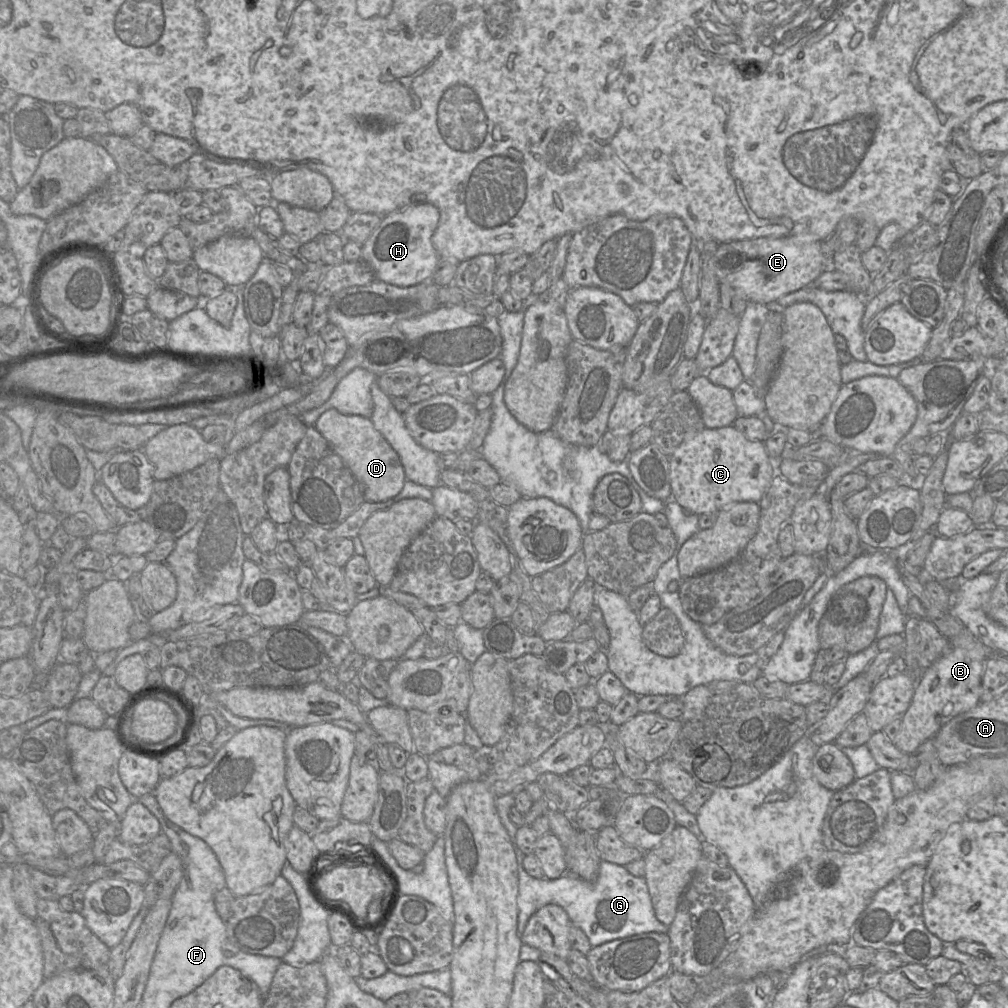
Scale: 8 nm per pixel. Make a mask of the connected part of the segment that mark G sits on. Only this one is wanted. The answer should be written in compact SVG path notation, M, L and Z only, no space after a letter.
M517 845L514 851L518 865L517 933L520 938L529 918L547 904L561 906L571 923L586 934L592 947L641 933L667 933L669 926L661 923L655 916L645 878L633 876L624 866L601 860L598 876L594 881L583 880L568 872L556 879L536 879L523 867L525 854Z

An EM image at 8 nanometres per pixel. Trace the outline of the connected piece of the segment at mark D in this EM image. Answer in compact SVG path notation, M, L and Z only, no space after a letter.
M332 408L317 419L314 427L354 475L365 501L383 502L400 493L406 481L403 465L397 452L371 420L361 415L344 415Z

